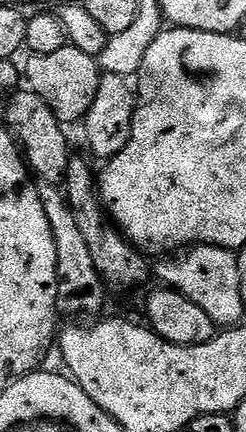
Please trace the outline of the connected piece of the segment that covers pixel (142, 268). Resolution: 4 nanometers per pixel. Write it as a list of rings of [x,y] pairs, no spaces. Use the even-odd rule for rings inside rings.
[[[77,156],[70,157],[68,172],[64,178],[65,195],[70,206],[75,223],[86,241],[95,270],[110,290],[127,292],[151,280],[151,270],[147,264],[148,259],[124,235],[108,217],[100,197],[96,193],[97,180],[88,162]],[[149,268],[149,270],[148,270]]]

